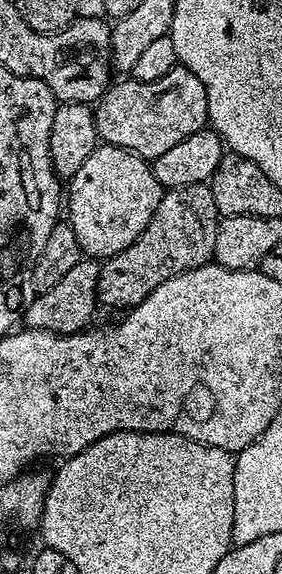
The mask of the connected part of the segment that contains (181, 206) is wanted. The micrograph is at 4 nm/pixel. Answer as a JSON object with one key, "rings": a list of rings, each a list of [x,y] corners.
{"rings":[[[209,184],[176,187],[163,192],[144,231],[124,251],[105,258],[98,270],[98,299],[103,306],[129,311],[144,303],[160,283],[214,261],[220,214]]]}

